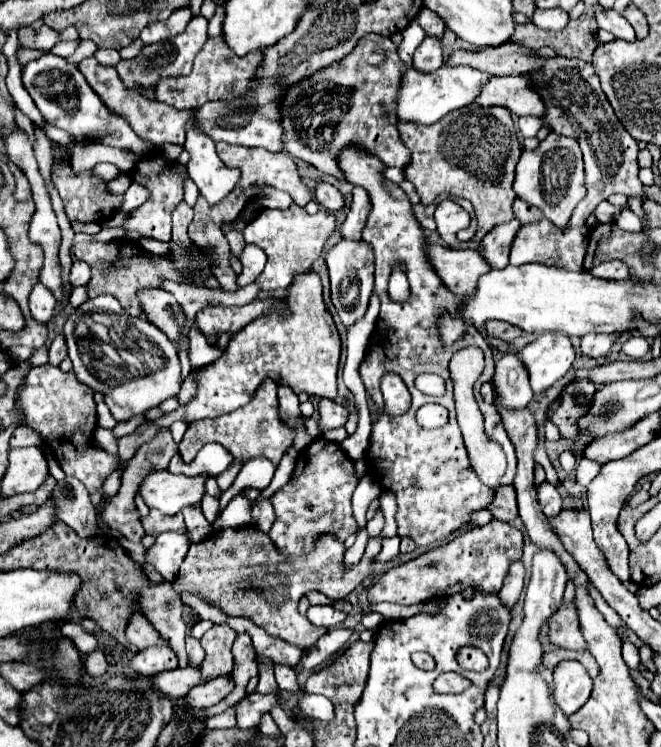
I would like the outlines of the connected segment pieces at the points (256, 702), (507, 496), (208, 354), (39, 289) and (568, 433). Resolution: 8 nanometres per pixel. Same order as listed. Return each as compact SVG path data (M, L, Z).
M250 694L236 704L236 718L238 728L252 728L258 726L262 716L268 714L276 704L282 704L276 694Z
M500 486L496 492L496 498L490 506L490 512L496 520L512 522L518 518L518 506L516 506L516 490L514 486Z
M198 326L192 328L190 332L190 362L192 368L200 368L204 364L210 364L214 360L218 360L224 354L222 348L214 348L206 344L204 334L198 330Z
M36 284L30 294L30 308L32 308L34 320L48 324L54 318L56 298L52 298L52 294L48 294L48 288L44 284Z
M586 378L570 380L562 388L562 392L558 394L560 406L550 414L550 422L554 422L560 428L560 434L564 438L578 442L580 436L578 420L588 414L594 394L596 394L596 384Z

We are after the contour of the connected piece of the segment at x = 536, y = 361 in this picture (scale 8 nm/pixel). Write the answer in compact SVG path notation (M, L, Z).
M548 332L526 344L516 356L528 368L534 394L540 394L568 372L574 362L574 346L566 334Z

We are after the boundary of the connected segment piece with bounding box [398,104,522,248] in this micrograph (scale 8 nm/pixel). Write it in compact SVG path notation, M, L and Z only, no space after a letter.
M474 104L474 126L466 114L456 110L430 126L400 122L398 130L402 142L412 150L412 162L404 170L406 180L416 186L422 204L432 204L440 194L454 194L474 204L478 234L472 240L472 248L478 248L480 240L494 226L514 218L512 202L516 194L512 182L522 148L520 140L516 140L512 114L506 108Z

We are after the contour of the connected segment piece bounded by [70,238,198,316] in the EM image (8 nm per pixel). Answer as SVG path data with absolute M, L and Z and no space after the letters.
M120 238L120 240L110 240L110 242L82 242L72 246L72 260L84 260L92 268L92 278L88 282L88 298L96 298L98 294L110 294L114 296L120 306L130 314L138 316L142 310L142 304L138 300L138 292L144 288L160 288L164 280L172 282L188 282L198 286L194 278L184 278L166 256L156 256L152 252L146 252L132 240Z

